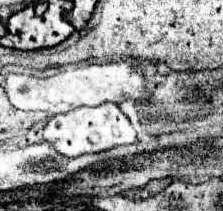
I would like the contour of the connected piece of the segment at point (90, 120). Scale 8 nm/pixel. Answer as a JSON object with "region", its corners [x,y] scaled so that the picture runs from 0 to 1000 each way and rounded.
{"region":[[[457,493],[439,512],[341,512],[305,540],[260,540],[242,550],[206,607],[197,607],[197,654],[242,692],[251,720],[269,720],[296,749],[341,749],[368,730],[430,730],[430,720],[475,720],[520,692],[574,692],[610,673],[610,616],[592,607],[583,569],[547,540],[547,521],[520,493]]]}

